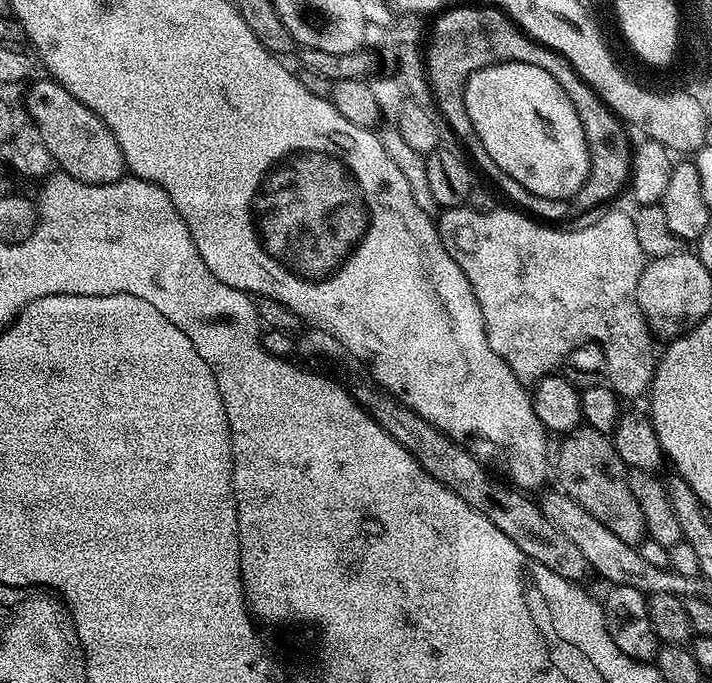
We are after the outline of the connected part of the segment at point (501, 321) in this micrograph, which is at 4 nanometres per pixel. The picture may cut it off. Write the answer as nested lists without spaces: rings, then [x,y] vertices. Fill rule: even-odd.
[[[471,206],[445,208],[438,216],[438,227],[444,248],[452,253],[454,262],[458,262],[462,274],[466,274],[466,278],[474,290],[474,298],[478,298],[478,306],[482,310],[482,318],[484,319],[484,329],[494,354],[504,358],[506,366],[510,366],[510,370],[519,378],[521,384],[532,386],[536,381],[553,371],[552,364],[558,363],[560,356],[567,354],[568,348],[580,348],[583,344],[600,344],[601,350],[604,351],[604,364],[608,367],[609,374],[612,375],[612,381],[610,381],[612,391],[621,398],[640,396],[643,392],[645,395],[652,387],[652,379],[656,377],[658,348],[656,352],[655,346],[651,344],[651,342],[653,343],[651,339],[648,339],[649,341],[636,340],[636,320],[638,324],[636,283],[644,269],[646,257],[642,246],[638,246],[638,230],[635,219],[629,213],[627,216],[624,212],[608,212],[601,220],[596,220],[593,224],[578,229],[577,232],[563,232],[560,226],[549,226],[547,223],[537,222],[525,215],[523,211],[508,208],[500,206],[491,212],[478,212]]]

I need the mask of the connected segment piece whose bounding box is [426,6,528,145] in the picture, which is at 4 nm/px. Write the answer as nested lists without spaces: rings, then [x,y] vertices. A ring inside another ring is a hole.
[[[456,6],[456,16],[447,10],[441,11],[435,17],[436,29],[430,33],[434,46],[426,46],[426,67],[428,84],[432,88],[432,97],[451,135],[461,145],[466,143],[466,138],[474,138],[474,122],[466,114],[464,101],[464,87],[466,82],[480,68],[491,64],[500,64],[500,56],[524,56],[528,52],[528,44],[500,20],[500,12],[492,16],[491,6],[482,8],[466,8]]]

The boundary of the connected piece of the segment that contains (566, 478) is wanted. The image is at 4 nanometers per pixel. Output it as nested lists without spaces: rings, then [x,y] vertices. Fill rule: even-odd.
[[[581,426],[575,432],[563,437],[560,449],[554,452],[554,476],[560,479],[559,487],[578,506],[590,510],[606,530],[612,531],[622,542],[639,545],[646,536],[646,518],[642,516],[642,506],[630,491],[628,481],[629,467],[618,458],[611,439],[605,433],[587,426]]]

